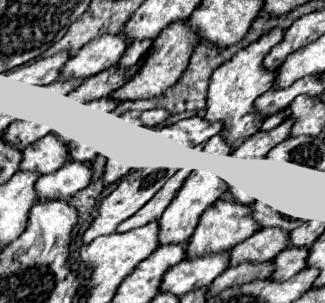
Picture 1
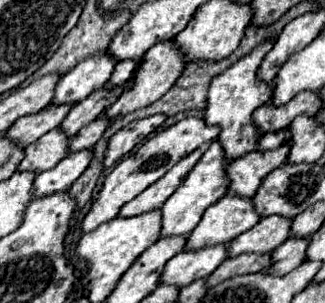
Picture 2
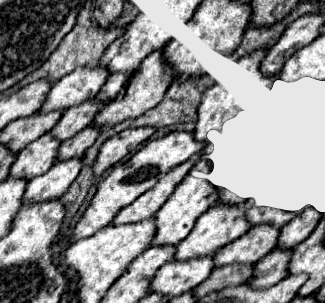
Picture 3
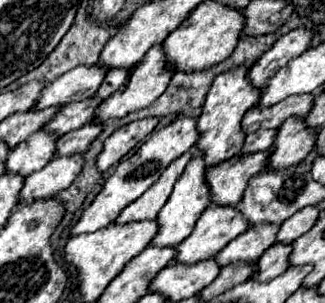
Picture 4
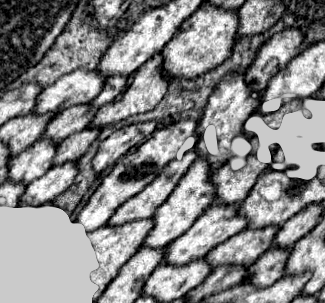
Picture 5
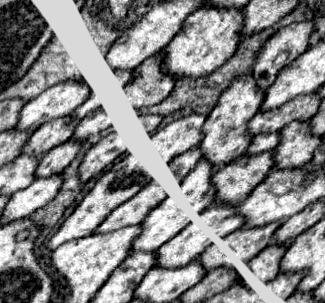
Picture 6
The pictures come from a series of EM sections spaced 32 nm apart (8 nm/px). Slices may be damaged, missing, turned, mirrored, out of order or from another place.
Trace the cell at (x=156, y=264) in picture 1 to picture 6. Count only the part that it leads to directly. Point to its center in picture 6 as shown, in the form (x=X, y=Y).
(x=119, y=292)

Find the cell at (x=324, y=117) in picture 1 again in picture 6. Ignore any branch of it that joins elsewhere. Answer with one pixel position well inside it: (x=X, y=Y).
(x=299, y=142)

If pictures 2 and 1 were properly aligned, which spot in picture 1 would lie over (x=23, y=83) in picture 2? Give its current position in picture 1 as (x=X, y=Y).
(x=26, y=63)

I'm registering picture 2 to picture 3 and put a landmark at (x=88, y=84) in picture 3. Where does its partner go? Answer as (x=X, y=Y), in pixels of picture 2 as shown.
(x=91, y=79)

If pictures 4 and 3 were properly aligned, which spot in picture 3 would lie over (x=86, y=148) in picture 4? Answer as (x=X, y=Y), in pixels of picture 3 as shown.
(x=80, y=155)

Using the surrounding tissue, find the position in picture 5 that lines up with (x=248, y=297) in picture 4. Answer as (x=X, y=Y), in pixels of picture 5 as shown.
(x=246, y=298)

